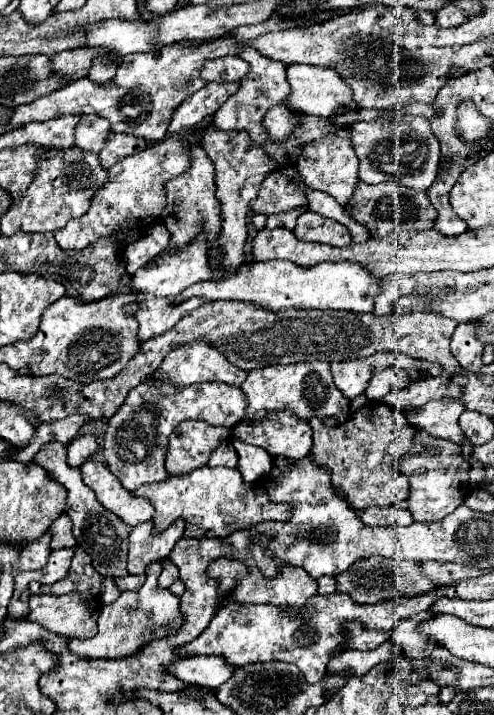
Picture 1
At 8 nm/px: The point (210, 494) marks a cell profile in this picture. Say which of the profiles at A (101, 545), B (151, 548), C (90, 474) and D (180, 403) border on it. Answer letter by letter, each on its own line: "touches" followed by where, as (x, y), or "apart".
A: apart
B: touches (169, 526)
C: touches (149, 501)
D: touches (151, 482)

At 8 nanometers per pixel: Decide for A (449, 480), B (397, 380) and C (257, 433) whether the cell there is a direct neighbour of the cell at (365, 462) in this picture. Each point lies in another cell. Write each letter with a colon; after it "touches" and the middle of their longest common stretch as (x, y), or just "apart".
A: touches (408, 455)
B: touches (376, 400)
C: touches (312, 434)

